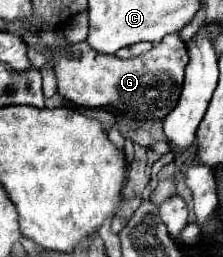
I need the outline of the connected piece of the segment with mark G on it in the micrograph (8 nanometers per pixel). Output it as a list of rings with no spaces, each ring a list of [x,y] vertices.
[[[38,30],[32,36],[24,36],[24,42],[36,68],[54,64],[58,94],[62,94],[68,102],[82,108],[118,110],[126,118],[136,118],[136,122],[162,120],[170,114],[180,98],[180,88],[189,60],[186,43],[176,34],[164,36],[164,40],[150,52],[128,60],[96,54],[86,42],[62,44],[62,36],[58,32]]]

